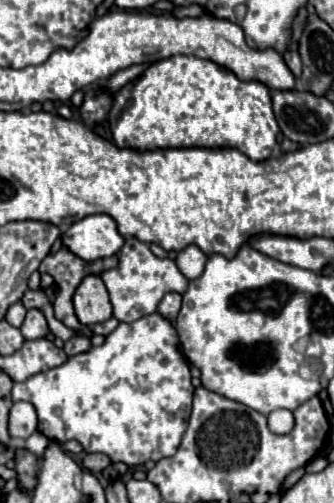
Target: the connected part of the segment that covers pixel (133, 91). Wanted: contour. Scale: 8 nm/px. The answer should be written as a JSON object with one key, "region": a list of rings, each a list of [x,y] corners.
{"region":[[[174,55],[144,69],[140,77],[126,83],[112,101],[108,123],[114,143],[124,149],[166,149],[166,147],[234,147],[252,161],[264,161],[272,155],[278,135],[278,123],[272,109],[270,89],[260,81],[240,81],[232,71],[214,61]]]}

